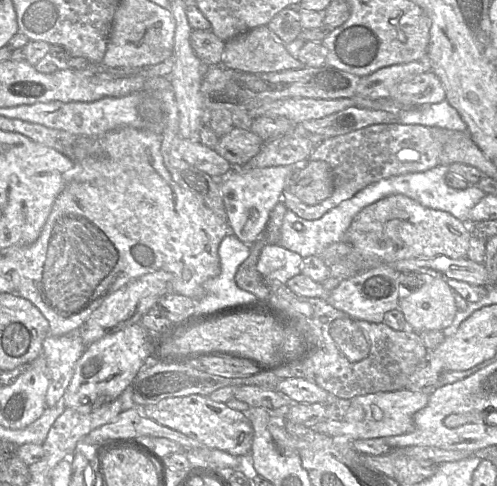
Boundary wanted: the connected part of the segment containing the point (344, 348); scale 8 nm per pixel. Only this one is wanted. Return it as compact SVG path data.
M337 318L330 324L330 334L339 350L351 362L358 362L369 354L370 344L354 318Z

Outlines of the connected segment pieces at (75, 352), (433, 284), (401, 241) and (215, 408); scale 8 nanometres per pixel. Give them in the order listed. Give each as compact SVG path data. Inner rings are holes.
M79 329L63 336L49 335L43 341L42 355L49 370L47 407L55 406L63 398L85 347Z
M426 277L420 288L402 295L398 307L408 328L418 333L442 331L451 325L458 311L454 291L443 277Z
M395 194L363 208L346 232L346 240L365 256L376 256L385 263L401 259L466 257L472 232L470 226L448 212L422 206L411 198Z
M192 394L165 398L157 403L137 408L143 416L191 437L209 448L219 449L234 456L251 454L254 438L251 421L244 413L229 408L226 403L216 402L208 396Z

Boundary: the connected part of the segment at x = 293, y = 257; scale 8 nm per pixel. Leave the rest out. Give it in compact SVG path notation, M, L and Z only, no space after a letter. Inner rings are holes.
M266 244L259 255L257 270L265 281L278 280L285 284L301 273L302 260L294 251L278 244Z

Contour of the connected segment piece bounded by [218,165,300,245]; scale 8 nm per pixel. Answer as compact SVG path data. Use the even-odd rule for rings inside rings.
M300 165L257 169L232 169L218 180L231 232L243 243L253 244L263 234L270 213L281 201L284 189Z

